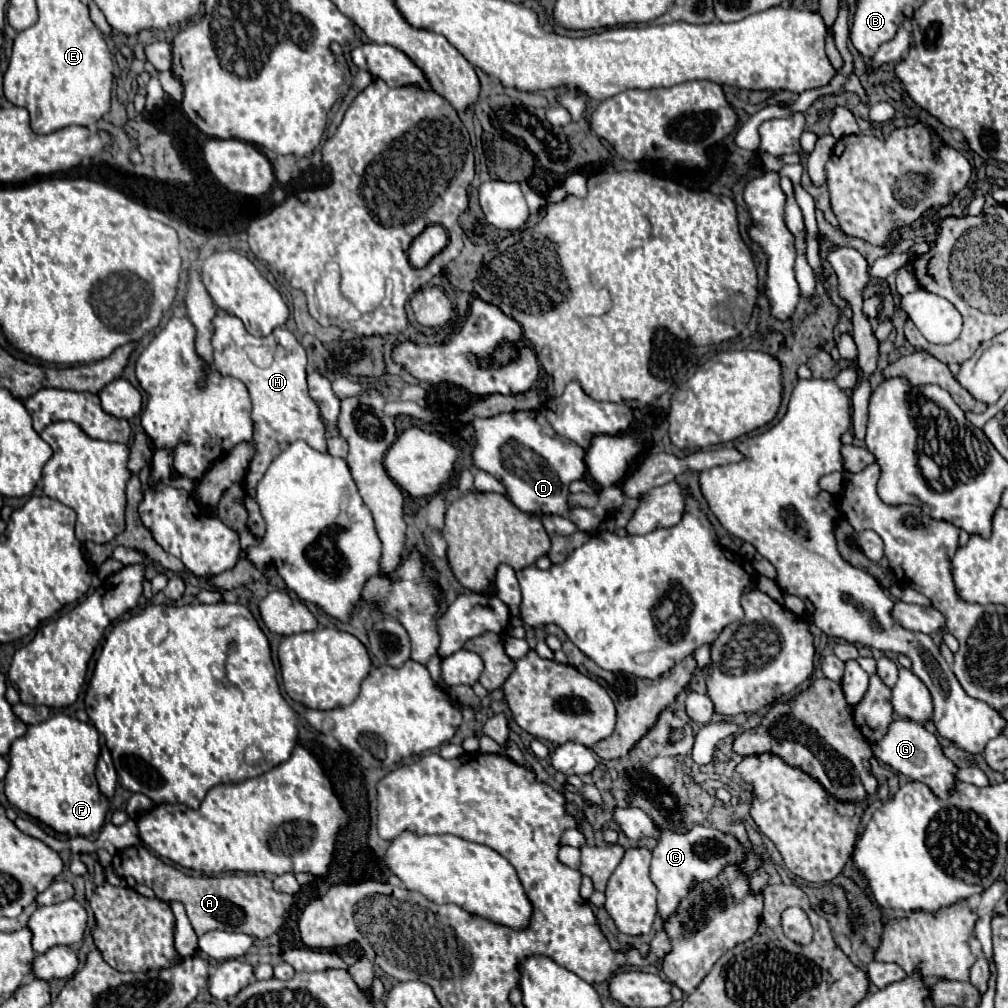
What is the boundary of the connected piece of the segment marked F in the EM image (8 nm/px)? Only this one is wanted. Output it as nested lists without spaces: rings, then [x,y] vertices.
[[[64,713],[52,715],[44,723],[30,725],[10,747],[10,769],[4,779],[6,797],[22,813],[42,821],[56,833],[70,837],[98,833],[108,811],[108,797],[100,793],[94,775],[98,755],[100,741],[94,725],[82,723]]]

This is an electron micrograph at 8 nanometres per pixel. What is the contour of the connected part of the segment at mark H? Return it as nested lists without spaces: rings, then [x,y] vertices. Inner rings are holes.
[[[218,313],[214,319],[214,369],[222,375],[230,375],[234,379],[240,379],[252,397],[252,421],[254,421],[254,437],[250,439],[250,445],[254,447],[254,455],[248,463],[246,477],[242,483],[246,491],[244,505],[248,509],[248,529],[254,537],[262,537],[266,531],[264,519],[260,515],[258,503],[254,499],[256,485],[264,477],[268,465],[294,441],[302,439],[312,449],[326,453],[326,427],[320,417],[318,405],[308,395],[306,387],[306,351],[298,343],[298,339],[288,329],[276,329],[270,337],[252,337],[240,319],[228,313]],[[256,349],[268,349],[268,359],[254,359],[252,351]]]

